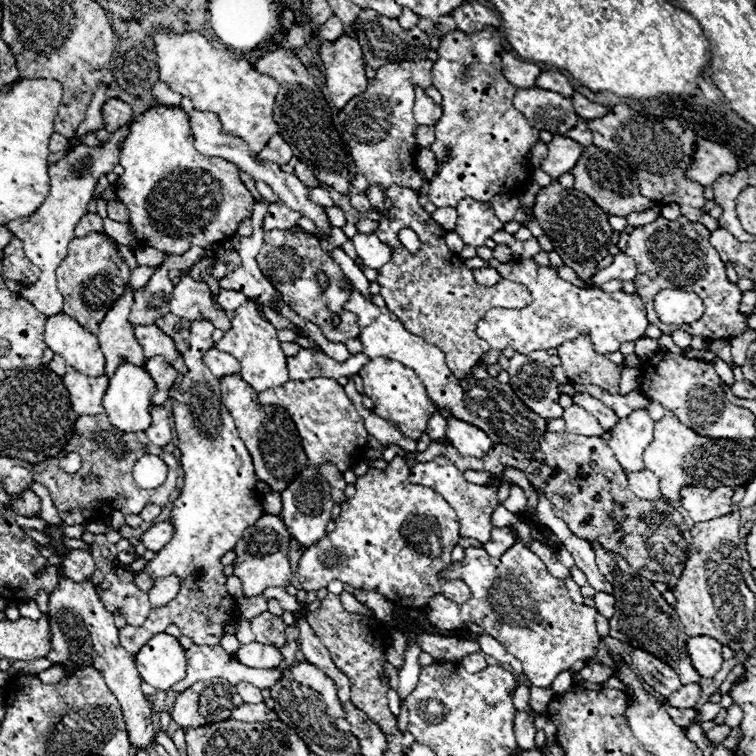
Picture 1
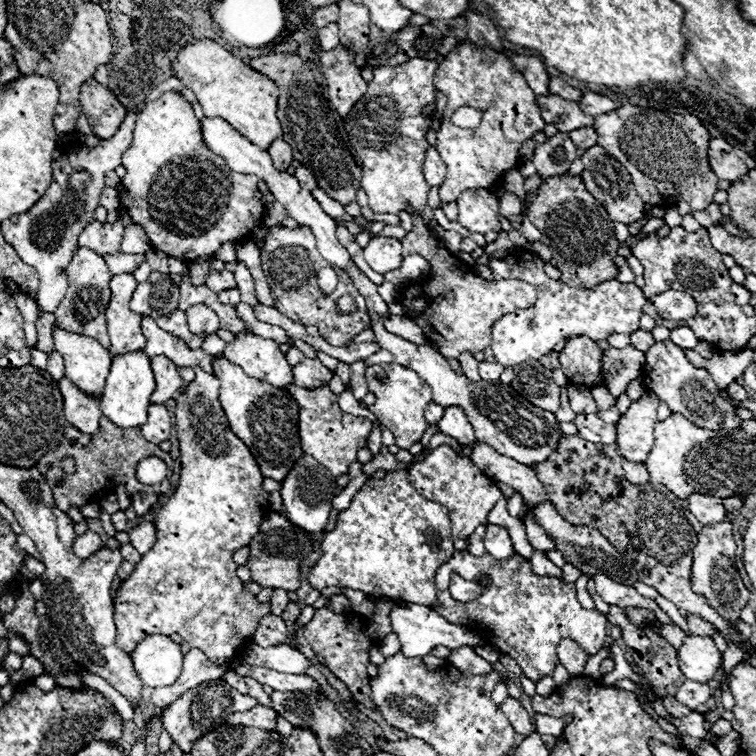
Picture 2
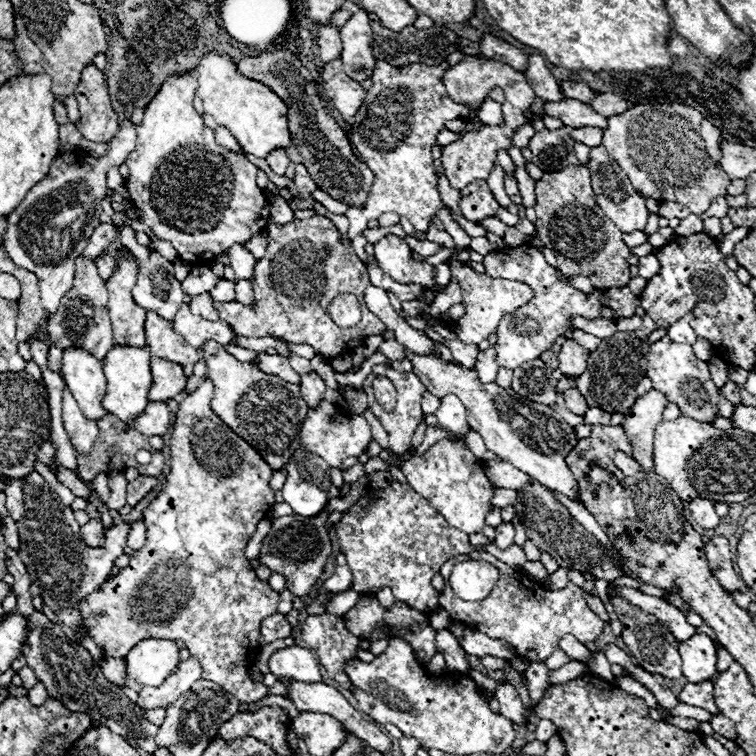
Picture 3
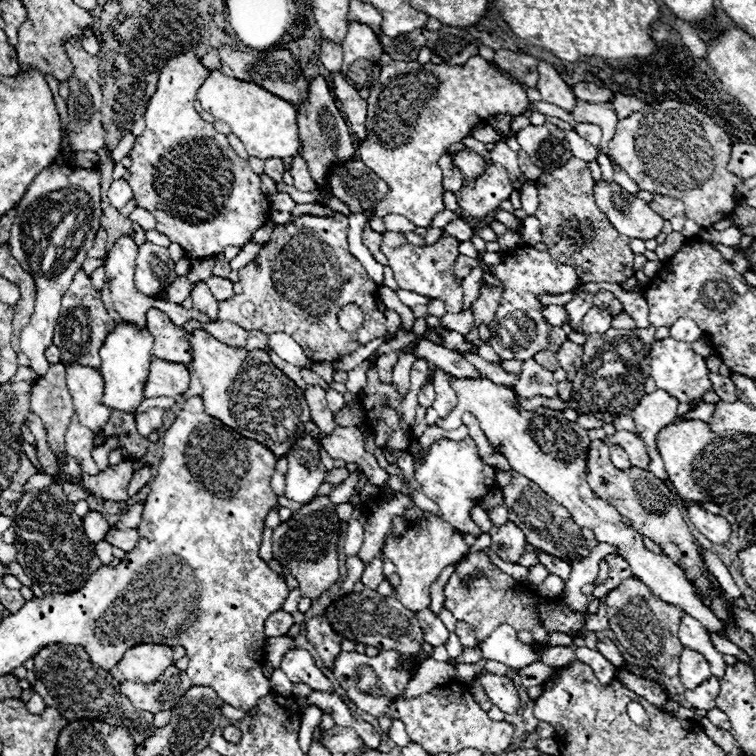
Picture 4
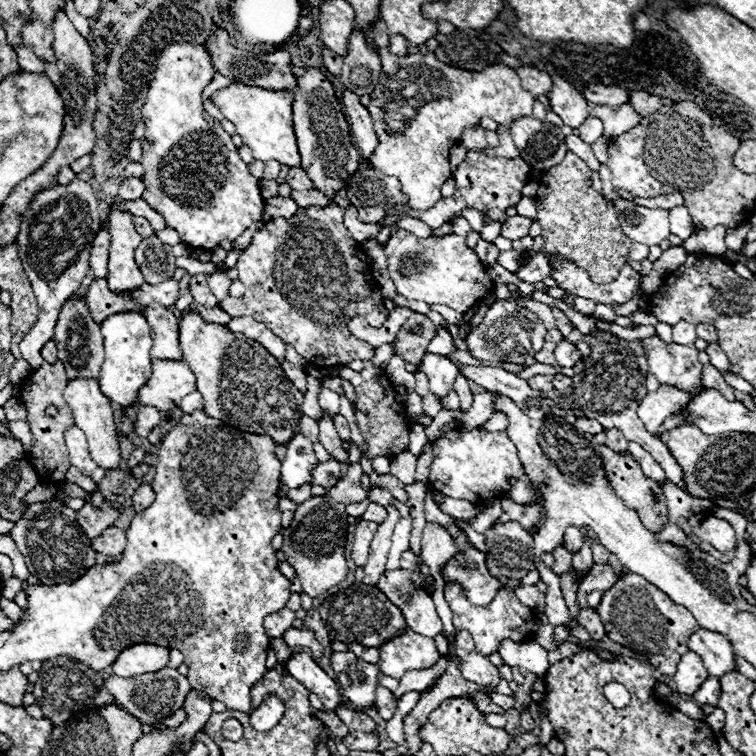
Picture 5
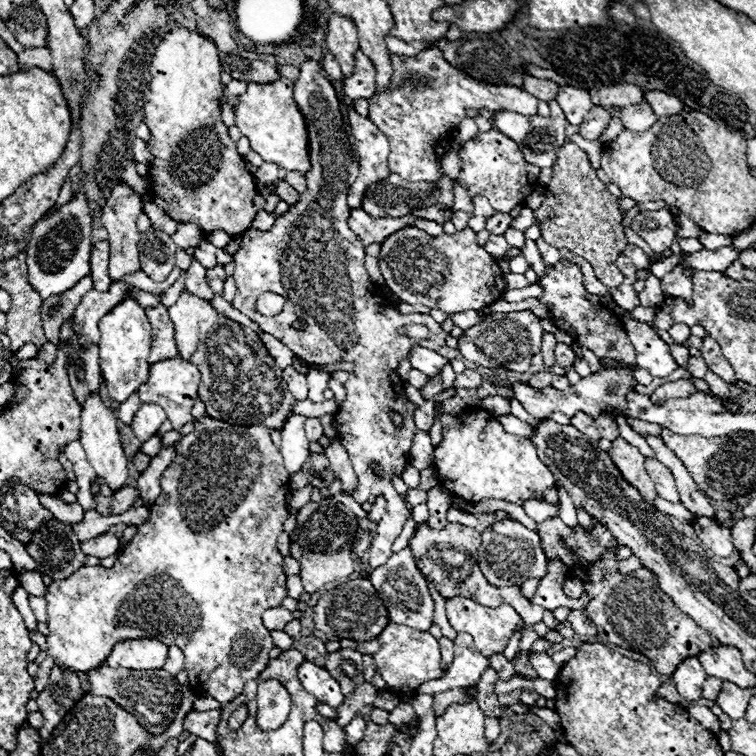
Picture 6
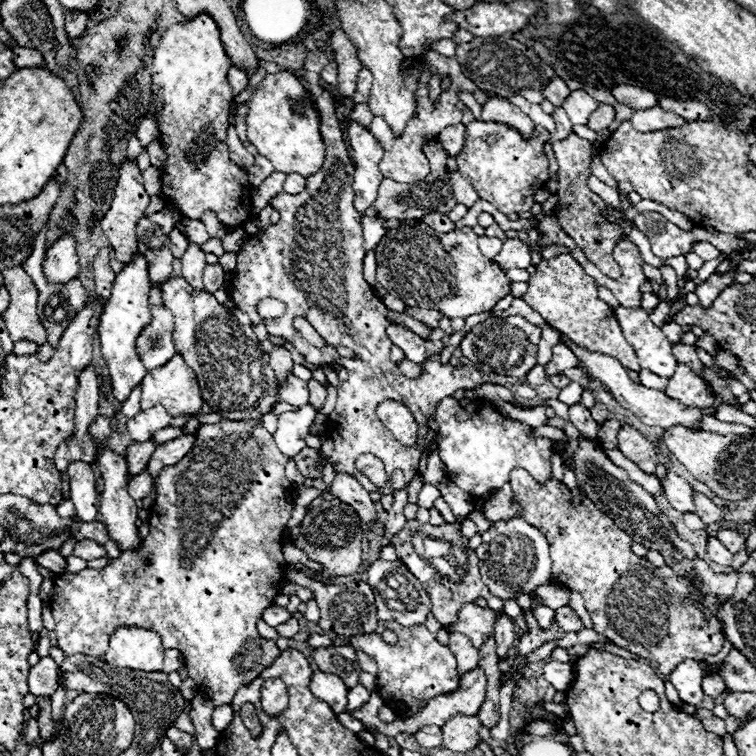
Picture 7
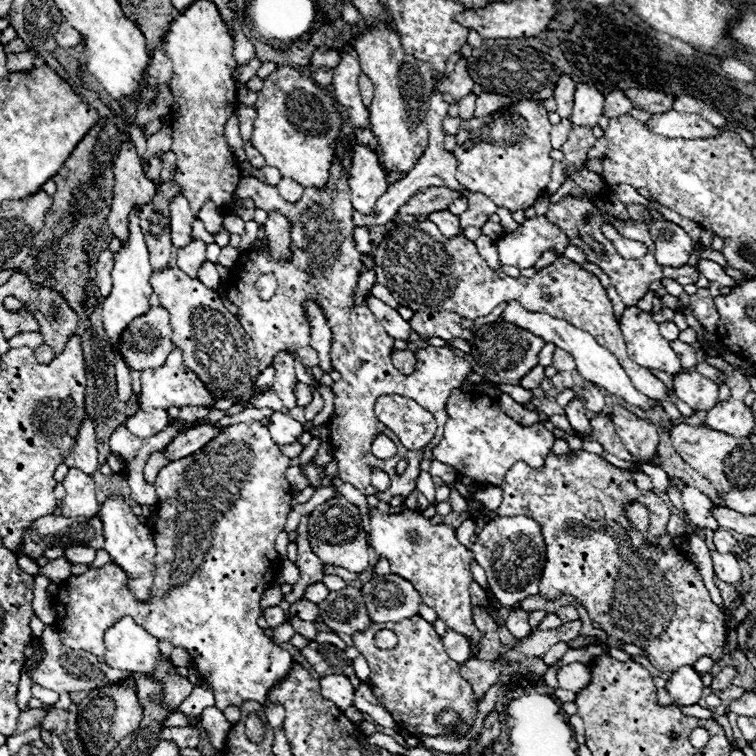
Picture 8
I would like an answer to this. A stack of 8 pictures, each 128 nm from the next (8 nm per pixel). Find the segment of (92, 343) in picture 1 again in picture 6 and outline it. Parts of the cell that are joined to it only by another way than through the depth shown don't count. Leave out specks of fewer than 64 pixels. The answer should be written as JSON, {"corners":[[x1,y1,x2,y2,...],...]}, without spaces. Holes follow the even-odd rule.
{"corners":[[90,394,86,402,82,404,82,414,80,414,80,442,84,444,84,450,88,454,88,462,96,470,100,478,116,492,122,488,122,484,128,478,128,460,124,456,122,444,120,444,120,434,116,426,116,416,114,412,102,402,100,394]]}

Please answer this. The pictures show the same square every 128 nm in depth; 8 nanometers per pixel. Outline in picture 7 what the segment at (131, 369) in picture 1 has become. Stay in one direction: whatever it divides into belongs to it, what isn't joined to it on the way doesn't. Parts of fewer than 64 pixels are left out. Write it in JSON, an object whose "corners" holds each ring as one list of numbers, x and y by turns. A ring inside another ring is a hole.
{"corners":[[136,256,132,264,126,264,120,274,116,274,114,286,112,286,112,296,108,298,104,312,100,316,100,348,102,348,102,358,106,360,106,366,110,370,112,378,112,394,116,400,124,402,130,392,144,380,146,368,136,354,136,340,140,332,152,322,150,316,150,304,148,304,148,294,150,294,150,276,148,276,148,264,144,264,144,256]]}

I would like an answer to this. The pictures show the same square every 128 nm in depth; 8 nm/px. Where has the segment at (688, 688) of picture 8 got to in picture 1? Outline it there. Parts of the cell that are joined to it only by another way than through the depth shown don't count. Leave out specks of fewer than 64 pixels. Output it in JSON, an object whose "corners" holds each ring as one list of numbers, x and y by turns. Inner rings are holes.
{"corners":[[692,636,686,642,694,668,702,678,712,678,722,666,722,646,710,636]]}

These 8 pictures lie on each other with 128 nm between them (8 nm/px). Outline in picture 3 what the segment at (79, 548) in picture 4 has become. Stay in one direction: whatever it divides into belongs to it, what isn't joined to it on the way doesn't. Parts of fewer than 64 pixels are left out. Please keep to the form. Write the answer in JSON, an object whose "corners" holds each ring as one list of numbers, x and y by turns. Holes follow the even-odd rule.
{"corners":[[38,472,14,480,4,476,2,480,6,508,12,520,16,520,18,534,22,540,18,552,28,568,28,574,32,576,32,582,40,586,40,598,56,614,56,620,60,624,86,636,86,632,80,628,82,616,78,612,78,604,92,592,100,590,108,578,112,578,114,560,124,552,130,526,116,524,112,532,108,532,112,534,112,538,106,538,104,548,88,548,80,542,80,526,74,520,72,510,60,502,60,498,52,492,50,484]]}

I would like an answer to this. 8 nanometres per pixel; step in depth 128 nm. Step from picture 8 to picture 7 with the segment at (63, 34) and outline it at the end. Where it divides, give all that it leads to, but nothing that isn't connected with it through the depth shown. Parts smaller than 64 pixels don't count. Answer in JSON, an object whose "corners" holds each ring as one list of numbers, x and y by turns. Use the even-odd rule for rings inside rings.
{"corners":[[66,10,66,32,72,38,82,36,82,32,88,26,88,14,86,12,76,12,76,10]]}

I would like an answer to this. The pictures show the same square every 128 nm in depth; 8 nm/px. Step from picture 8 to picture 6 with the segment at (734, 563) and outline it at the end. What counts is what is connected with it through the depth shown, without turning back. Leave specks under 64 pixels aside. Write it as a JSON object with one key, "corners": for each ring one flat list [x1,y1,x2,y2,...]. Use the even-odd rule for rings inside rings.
{"corners":[[700,516,692,522,696,536,718,556,728,558,734,552,732,532,728,528,722,528,714,518]]}

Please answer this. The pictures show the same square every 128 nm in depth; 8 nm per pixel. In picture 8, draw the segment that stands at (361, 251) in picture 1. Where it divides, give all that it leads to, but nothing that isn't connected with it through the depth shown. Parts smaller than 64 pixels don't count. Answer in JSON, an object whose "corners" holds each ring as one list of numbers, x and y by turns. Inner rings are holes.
{"corners":[[430,220,398,222,372,254,378,284,386,286,396,302,408,306,410,310,448,310,456,312,462,318,474,320,478,316,490,314,500,302,508,302,514,298,528,312,546,312,548,316,570,322,572,326,592,334,598,344,616,354,620,364,624,364,624,370,628,372,632,384,636,384,640,392,664,400,664,408,670,420,682,418,676,406,668,400,664,382,660,382,650,370,640,368,628,356,624,336,612,312,612,302,606,296,600,280,570,258,556,258,550,266,538,270,532,278,510,278,502,270,492,270,478,254,476,244,470,242,464,234,444,238]]}

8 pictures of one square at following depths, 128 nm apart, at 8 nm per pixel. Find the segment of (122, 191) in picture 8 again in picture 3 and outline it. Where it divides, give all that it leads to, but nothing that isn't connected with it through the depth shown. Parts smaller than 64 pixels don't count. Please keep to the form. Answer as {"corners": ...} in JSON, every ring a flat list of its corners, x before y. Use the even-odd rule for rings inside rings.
{"corners":[[120,260,116,272,106,280,108,316,112,320,114,342,118,346,146,346,144,308,132,300,136,274,136,260]]}

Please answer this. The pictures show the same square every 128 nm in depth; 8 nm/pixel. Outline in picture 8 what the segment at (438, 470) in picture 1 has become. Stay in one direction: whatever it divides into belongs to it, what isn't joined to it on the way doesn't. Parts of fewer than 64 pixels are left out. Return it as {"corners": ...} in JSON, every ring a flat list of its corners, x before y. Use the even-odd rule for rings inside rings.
{"corners":[[458,388,456,392,452,392,452,396,448,396,446,412,448,412,448,420,444,426,444,438,432,450,434,460,456,468,456,472,460,476,472,478,480,486,502,486,506,472,520,460,528,462,532,468,540,468,554,444,553,433,546,430,542,423,537,422,530,426,522,426,518,422,514,422,510,416,506,416,494,398,484,396,484,394,468,394]]}

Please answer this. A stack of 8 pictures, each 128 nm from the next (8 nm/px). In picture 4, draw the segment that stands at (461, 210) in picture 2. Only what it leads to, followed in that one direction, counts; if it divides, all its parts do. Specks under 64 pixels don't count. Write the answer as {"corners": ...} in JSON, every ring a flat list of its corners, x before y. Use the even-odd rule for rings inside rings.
{"corners":[[486,162,486,172,474,182,464,182,460,192,456,192,458,204,464,212,474,218,488,216,494,212,504,198,510,198,512,184,508,172,500,164]]}

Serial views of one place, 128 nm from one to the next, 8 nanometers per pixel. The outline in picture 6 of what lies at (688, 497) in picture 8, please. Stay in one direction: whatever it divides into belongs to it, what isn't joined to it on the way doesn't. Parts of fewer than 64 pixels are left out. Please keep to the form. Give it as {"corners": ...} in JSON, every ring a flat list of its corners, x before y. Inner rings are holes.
{"corners":[[646,458,644,466,646,466,646,472,648,472,648,476,652,478,652,482,656,486,658,496,664,498,664,500,668,500,668,502,674,502,674,504,680,502,680,496,678,496,672,472,668,468,664,468,664,464,660,464,654,458]]}

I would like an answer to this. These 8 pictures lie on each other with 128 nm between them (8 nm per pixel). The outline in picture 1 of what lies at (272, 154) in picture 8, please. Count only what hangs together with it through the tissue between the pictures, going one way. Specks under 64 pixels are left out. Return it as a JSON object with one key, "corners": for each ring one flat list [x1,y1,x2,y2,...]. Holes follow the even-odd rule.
{"corners":[[160,28,152,36,152,42,160,82,168,84,172,92,190,98,194,108,216,114,224,134,242,138,252,152,260,152,270,138,278,134,278,124,272,118,274,96,278,92,276,80,256,72,250,62,236,60,228,56,228,52,216,50,208,38,198,32,172,34,168,28]]}

